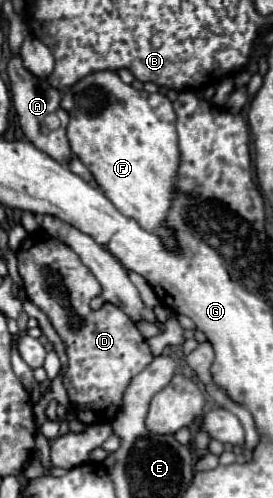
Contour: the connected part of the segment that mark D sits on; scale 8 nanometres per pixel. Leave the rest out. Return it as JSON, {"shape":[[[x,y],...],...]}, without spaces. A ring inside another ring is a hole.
{"shape":[[[41,232],[31,234],[19,248],[17,260],[27,298],[47,314],[65,344],[69,368],[63,384],[75,416],[85,426],[113,422],[123,406],[123,392],[129,380],[153,360],[149,344],[121,308],[113,304],[103,304],[97,312],[89,308],[89,300],[101,294],[101,284],[61,240]]]}

